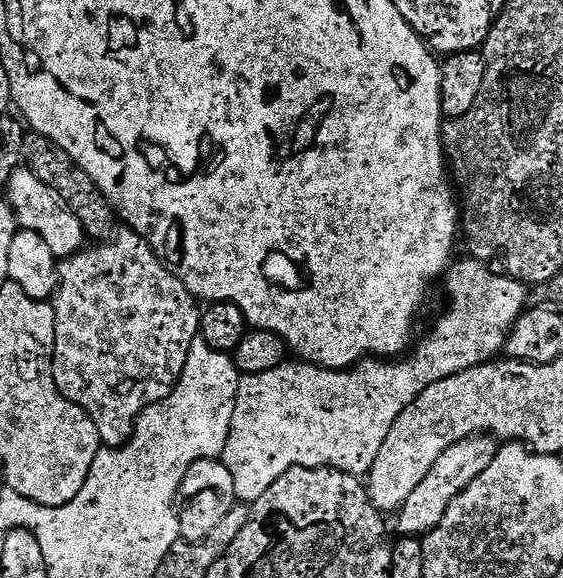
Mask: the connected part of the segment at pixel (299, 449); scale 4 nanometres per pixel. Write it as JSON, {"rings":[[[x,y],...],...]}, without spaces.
{"rings":[[[469,254],[455,267],[454,277],[448,283],[452,303],[437,321],[434,332],[418,348],[413,348],[414,355],[407,354],[401,361],[366,361],[345,371],[328,371],[309,364],[294,365],[286,361],[271,371],[243,374],[239,378],[232,395],[234,408],[230,411],[230,428],[227,431],[225,428],[220,451],[222,447],[222,463],[243,504],[253,503],[284,473],[300,467],[329,469],[335,473],[365,472],[380,451],[380,445],[392,429],[393,422],[430,385],[491,362],[500,351],[503,352],[513,324],[527,306],[527,286],[514,279],[492,274],[482,262],[475,261]]]}

